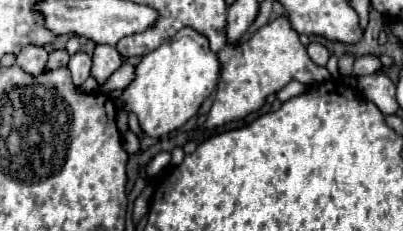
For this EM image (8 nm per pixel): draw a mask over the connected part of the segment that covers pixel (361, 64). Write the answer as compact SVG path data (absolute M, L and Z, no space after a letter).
M361 56L353 64L353 76L367 76L367 74L373 74L375 70L379 70L379 68L381 68L379 58L375 58L375 56Z

